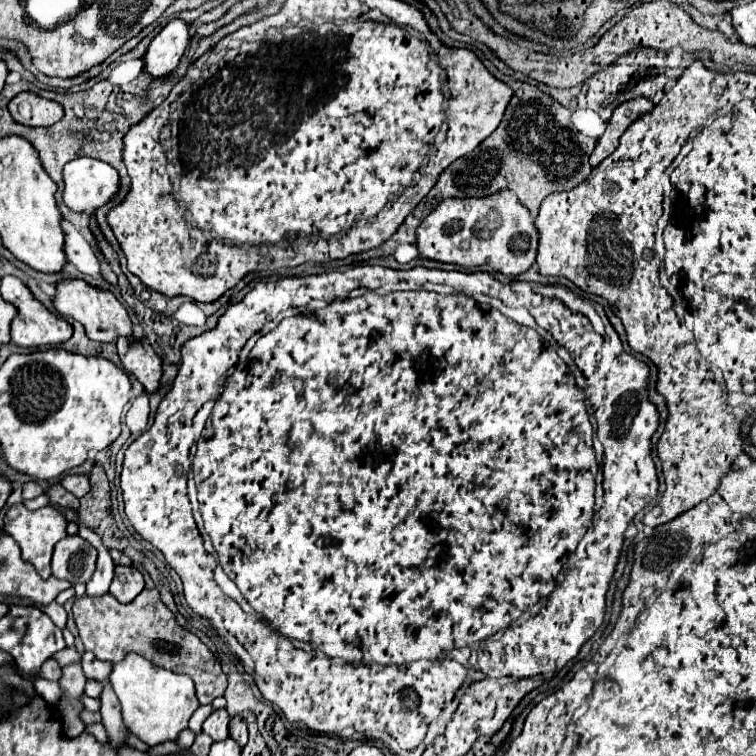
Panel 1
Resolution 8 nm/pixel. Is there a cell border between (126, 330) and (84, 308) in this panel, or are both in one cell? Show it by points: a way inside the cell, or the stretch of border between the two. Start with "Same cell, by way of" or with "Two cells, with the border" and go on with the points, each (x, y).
Same cell, by way of (90, 308)

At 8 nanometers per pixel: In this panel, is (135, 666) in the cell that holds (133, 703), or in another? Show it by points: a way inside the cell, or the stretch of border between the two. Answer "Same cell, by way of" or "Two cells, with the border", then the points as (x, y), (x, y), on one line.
Same cell, by way of (140, 685)

